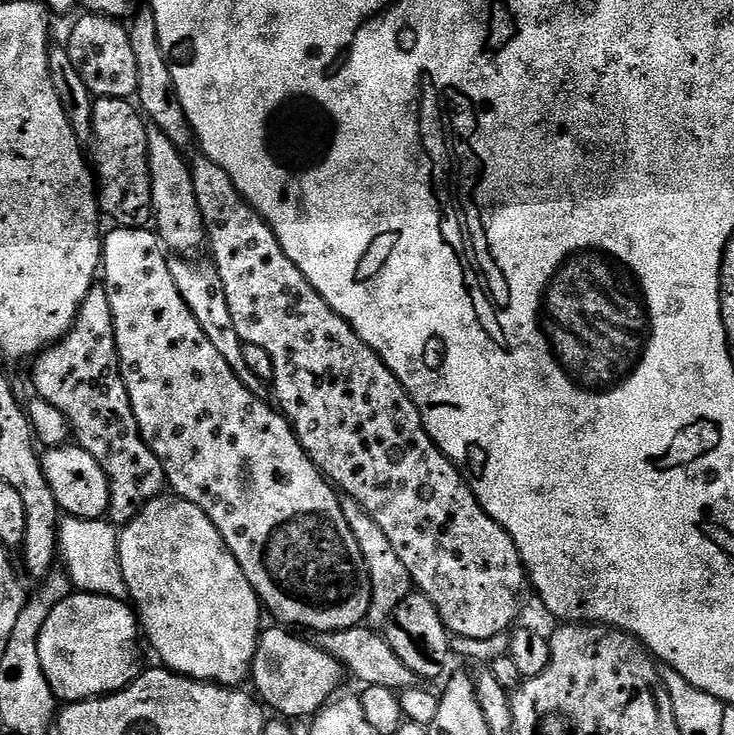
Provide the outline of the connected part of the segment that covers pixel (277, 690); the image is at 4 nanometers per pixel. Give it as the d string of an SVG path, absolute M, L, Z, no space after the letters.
M284 626L272 627L276 628L265 627L261 631L252 659L250 684L256 687L255 695L281 717L311 718L337 695L336 687L339 686L340 679L343 676L345 678L345 669L311 639L299 640L298 637L291 636L296 634Z

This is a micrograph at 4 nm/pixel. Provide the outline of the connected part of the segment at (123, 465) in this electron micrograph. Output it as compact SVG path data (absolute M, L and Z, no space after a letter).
M102 286L91 288L88 297L82 302L80 313L76 315L72 329L62 340L57 340L55 344L45 348L35 357L32 366L32 380L36 383L35 395L50 402L50 406L54 406L66 416L75 443L85 448L106 474L110 488L107 519L116 526L128 524L151 500L155 500L165 491L166 481L162 462L158 462L156 455L148 449L146 442L140 436L138 422L134 418L130 398L126 394L114 334L114 314L110 310L110 298Z

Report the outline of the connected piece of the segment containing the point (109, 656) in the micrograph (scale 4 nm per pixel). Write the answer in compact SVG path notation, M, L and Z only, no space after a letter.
M76 590L58 602L38 638L38 658L42 658L42 670L57 701L99 698L132 683L142 671L136 632L138 636L138 617L123 600Z

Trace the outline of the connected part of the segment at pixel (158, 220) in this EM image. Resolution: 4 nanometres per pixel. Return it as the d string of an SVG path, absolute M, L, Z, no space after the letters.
M149 127L147 134L147 164L150 166L153 223L161 243L171 253L178 256L192 256L200 248L201 250L203 249L207 236L204 230L204 220L197 206L197 195L194 192L191 165L182 156L181 149L176 148L170 142L170 138L162 134L157 128Z

